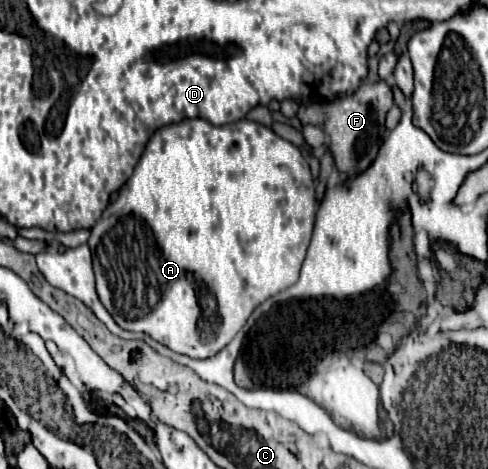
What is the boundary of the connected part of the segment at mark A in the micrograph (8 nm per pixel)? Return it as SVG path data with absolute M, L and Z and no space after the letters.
M204 118L182 120L180 124L166 126L152 136L130 180L118 192L118 198L106 208L98 224L92 226L88 246L92 250L92 260L94 260L96 292L100 296L100 302L112 314L112 318L120 328L146 332L160 344L172 348L174 352L188 354L192 358L214 356L236 336L236 332L244 326L244 322L248 320L248 316L258 304L262 304L264 300L282 292L284 288L292 286L298 280L300 268L312 238L314 214L316 214L316 186L314 186L308 158L302 154L298 146L274 134L268 126L262 126L250 120L238 120L226 126L212 126Z

